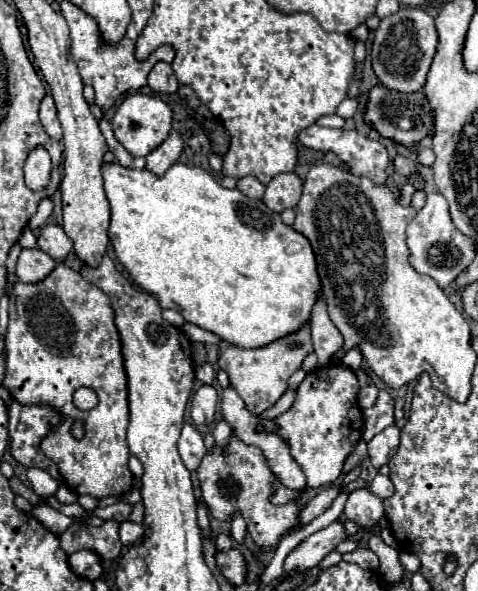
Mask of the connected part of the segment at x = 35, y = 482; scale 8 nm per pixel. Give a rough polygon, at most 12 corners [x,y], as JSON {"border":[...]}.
{"border":[[28,468],[28,480],[40,498],[54,496],[56,482],[46,470]]}

